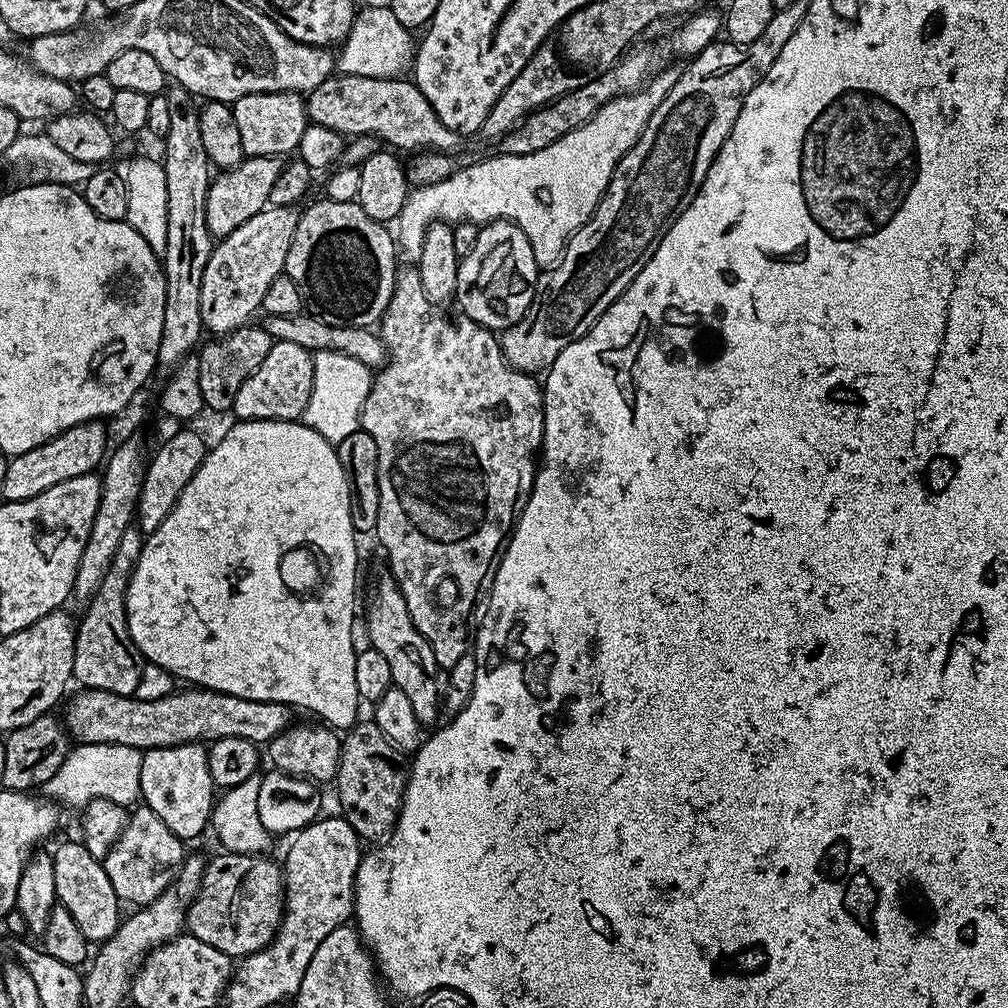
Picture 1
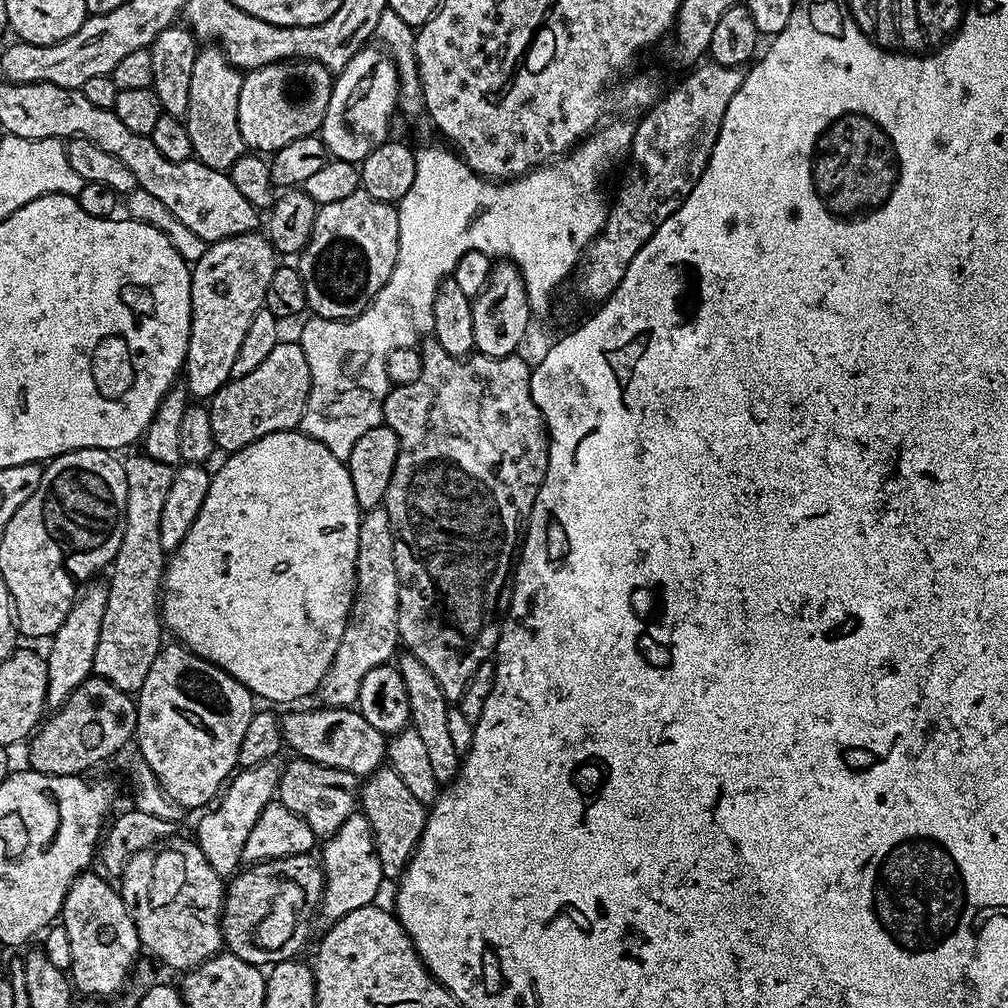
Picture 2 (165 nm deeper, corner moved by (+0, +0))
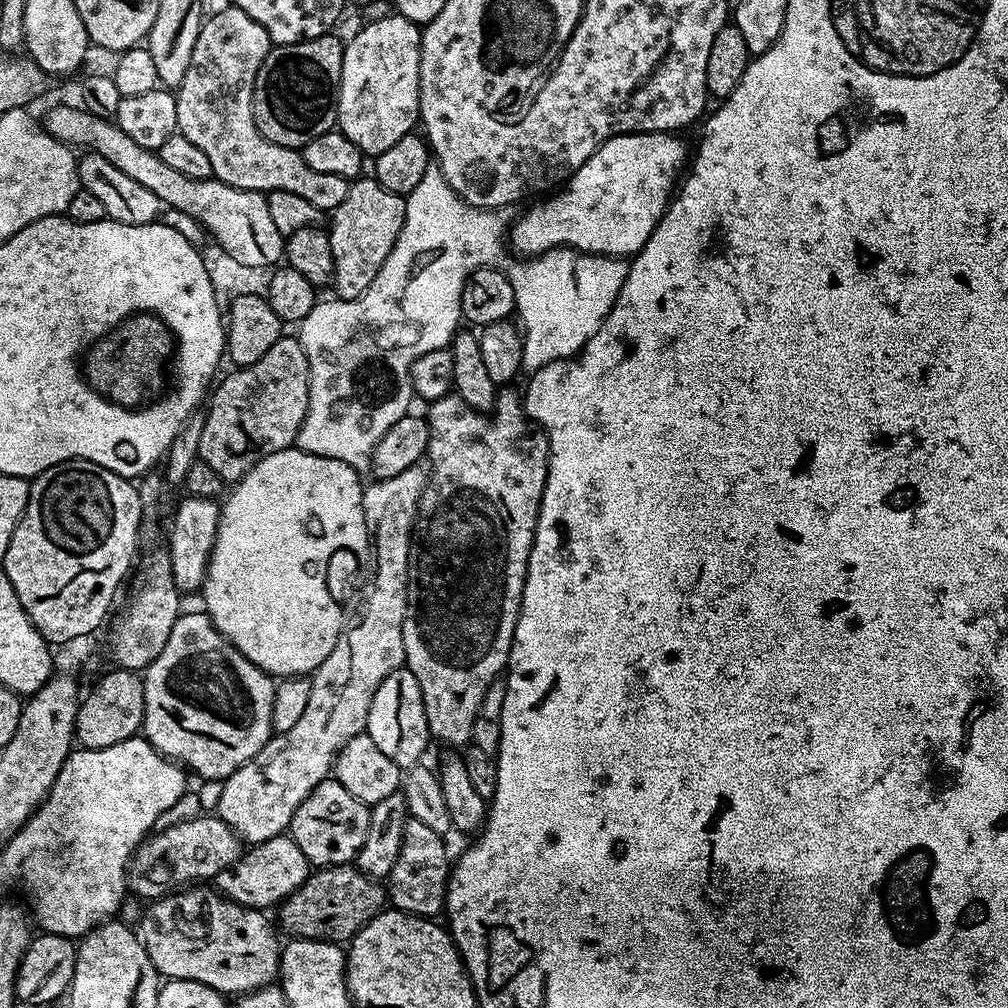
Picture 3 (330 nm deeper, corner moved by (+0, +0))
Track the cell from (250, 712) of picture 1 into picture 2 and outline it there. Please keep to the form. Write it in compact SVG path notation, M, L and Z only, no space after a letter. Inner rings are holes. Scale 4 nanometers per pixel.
M319 706L305 712L288 712L280 716L283 743L293 748L301 760L318 762L338 770L346 770L357 778L369 776L386 760L385 733L374 730L359 710L348 706Z

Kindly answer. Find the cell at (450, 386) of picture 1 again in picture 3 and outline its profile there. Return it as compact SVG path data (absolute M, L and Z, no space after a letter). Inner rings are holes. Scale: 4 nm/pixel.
M512 390L497 395L491 418L475 412L455 394L427 405L426 419L432 431L426 453L430 479L416 511L402 642L404 664L418 678L422 690L431 739L448 744L444 746L464 746L471 741L482 698L486 698L486 690L507 669L512 641L516 638L530 550L536 540L540 499L548 477L548 437L530 426L521 397L508 391Z

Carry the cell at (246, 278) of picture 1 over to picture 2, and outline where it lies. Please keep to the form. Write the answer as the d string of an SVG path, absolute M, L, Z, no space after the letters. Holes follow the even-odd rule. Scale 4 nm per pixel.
M256 230L209 243L206 254L191 265L192 321L188 353L182 369L182 380L189 397L207 401L232 379L238 346L242 346L250 322L264 308L266 286L270 286L270 278L274 278L277 267L276 249L267 235Z

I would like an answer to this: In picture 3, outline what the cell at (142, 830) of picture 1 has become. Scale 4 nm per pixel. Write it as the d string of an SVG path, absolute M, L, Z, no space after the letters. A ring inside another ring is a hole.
M188 886L173 891L159 900L151 901L145 908L148 909L144 912L139 931L144 949L150 954L150 962L154 962L161 977L202 982L225 994L252 992L279 977L282 944L276 941L277 929L274 924L272 929L271 922L264 917L267 915L261 909L244 908L208 886Z

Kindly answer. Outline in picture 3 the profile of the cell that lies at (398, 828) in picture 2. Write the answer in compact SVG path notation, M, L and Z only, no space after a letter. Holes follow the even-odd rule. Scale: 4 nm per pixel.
M410 818L404 823L402 850L398 850L398 859L394 862L394 870L390 870L390 874L386 877L386 896L391 907L406 914L429 918L439 917L444 912L444 895L448 893L448 877L450 875L448 848L444 845L444 840L445 837L441 833L430 830L430 826L422 826L422 822Z

